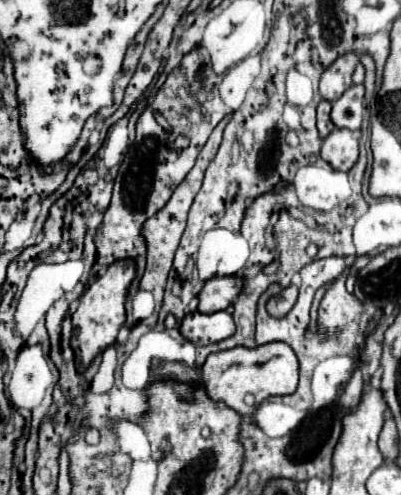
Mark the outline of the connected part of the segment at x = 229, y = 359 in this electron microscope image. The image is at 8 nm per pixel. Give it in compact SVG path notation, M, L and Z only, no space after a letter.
M267 343L255 349L233 347L211 353L201 367L201 381L211 401L223 401L241 415L253 415L257 405L273 395L289 395L297 389L299 363L289 345Z

